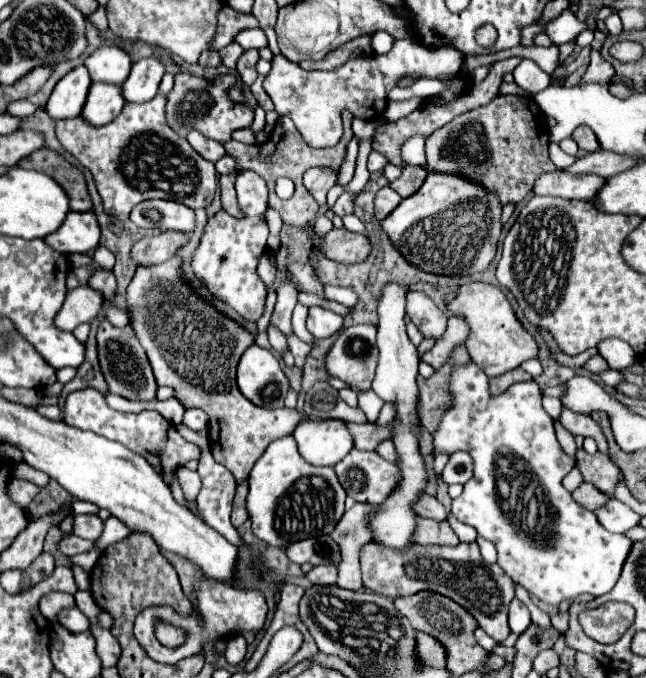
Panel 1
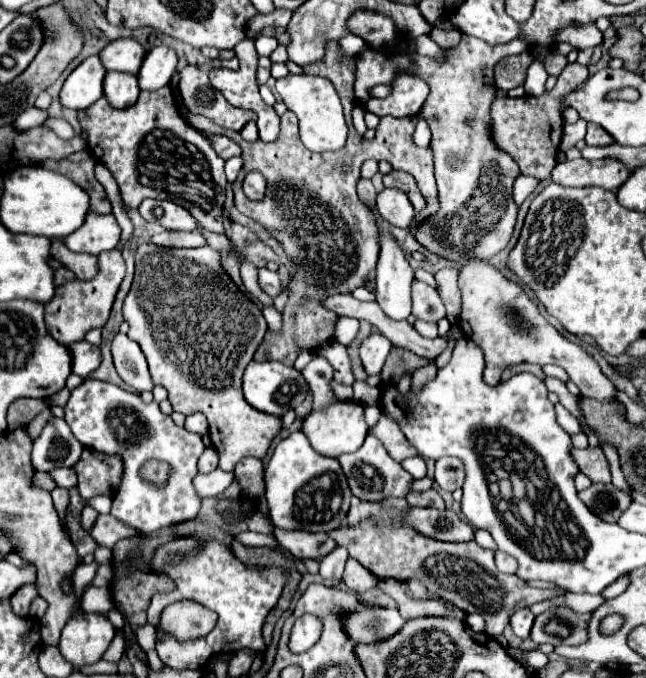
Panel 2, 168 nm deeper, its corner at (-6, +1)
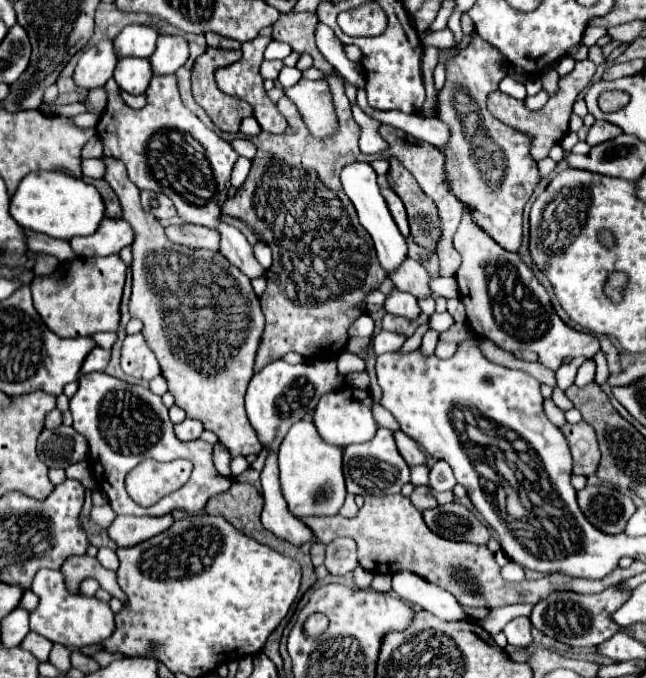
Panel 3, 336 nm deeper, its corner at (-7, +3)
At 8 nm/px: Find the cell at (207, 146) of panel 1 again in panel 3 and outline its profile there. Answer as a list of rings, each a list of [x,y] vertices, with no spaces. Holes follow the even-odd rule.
[[[236,139],[236,141],[232,141],[232,147],[236,149],[236,153],[240,157],[246,157],[246,159],[252,159],[256,155],[256,145],[248,139]]]

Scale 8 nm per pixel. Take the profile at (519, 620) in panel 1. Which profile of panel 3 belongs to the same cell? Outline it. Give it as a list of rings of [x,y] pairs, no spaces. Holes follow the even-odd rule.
[[[516,617],[504,627],[504,635],[512,647],[524,649],[532,643],[532,633],[530,633],[530,619],[528,617]]]

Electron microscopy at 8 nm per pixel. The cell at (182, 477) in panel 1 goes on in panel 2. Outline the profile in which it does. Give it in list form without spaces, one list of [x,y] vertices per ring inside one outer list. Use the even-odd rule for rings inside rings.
[[[215,469],[213,473],[209,475],[197,475],[193,479],[193,485],[195,485],[195,491],[201,495],[201,499],[205,497],[215,497],[215,495],[221,495],[233,481],[233,473],[225,473],[221,469]]]

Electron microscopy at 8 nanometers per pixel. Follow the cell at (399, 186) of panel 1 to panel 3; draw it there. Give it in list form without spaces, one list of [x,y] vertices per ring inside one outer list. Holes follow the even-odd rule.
[[[390,157],[388,161],[388,183],[406,207],[412,239],[428,253],[436,253],[436,243],[442,237],[442,227],[434,201],[420,189],[418,181],[410,175],[408,169],[404,169],[404,165],[396,157]]]

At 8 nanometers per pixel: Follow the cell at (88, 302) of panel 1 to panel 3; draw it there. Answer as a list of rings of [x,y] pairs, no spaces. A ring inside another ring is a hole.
[[[120,255],[78,257],[74,261],[60,263],[52,275],[34,277],[30,287],[34,307],[50,331],[60,337],[84,337],[98,331],[118,329],[124,279],[126,265]]]

